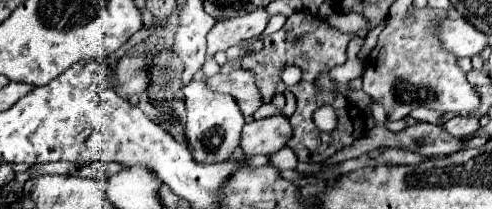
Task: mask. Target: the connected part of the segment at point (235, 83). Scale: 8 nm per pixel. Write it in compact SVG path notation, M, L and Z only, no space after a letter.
M237 69L229 75L219 73L219 75L207 77L205 83L215 93L231 95L237 101L237 105L245 117L253 115L263 105L259 101L259 89L255 85L255 77L251 77L251 73L245 73L243 69Z

